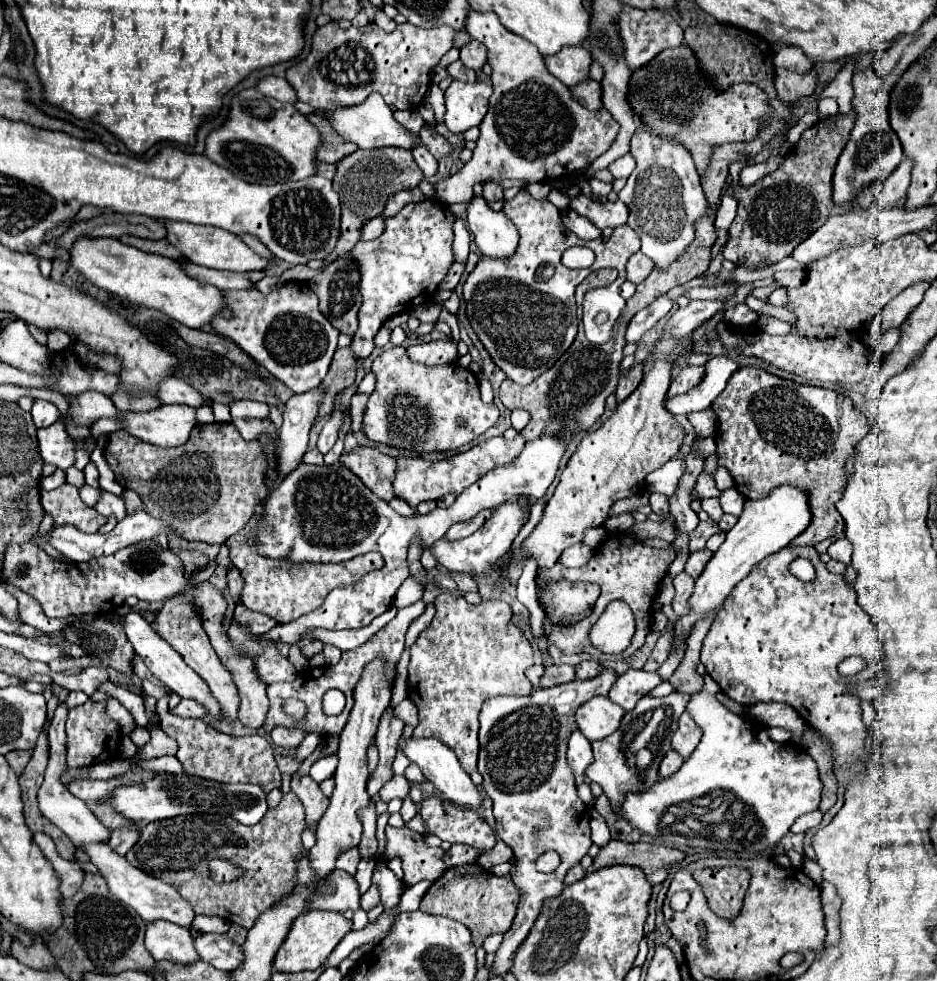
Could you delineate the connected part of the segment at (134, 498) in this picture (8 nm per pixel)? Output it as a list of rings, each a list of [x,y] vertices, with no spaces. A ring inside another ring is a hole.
[[[125,489],[123,491],[123,499],[125,499],[125,505],[127,505],[127,515],[133,515],[135,511],[143,509],[143,501],[141,501],[141,497],[135,491]]]

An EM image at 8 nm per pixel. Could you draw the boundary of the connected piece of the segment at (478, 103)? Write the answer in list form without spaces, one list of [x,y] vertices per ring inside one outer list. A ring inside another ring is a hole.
[[[453,81],[445,91],[445,117],[443,123],[451,133],[465,133],[469,127],[479,125],[487,113],[491,97],[491,83]]]

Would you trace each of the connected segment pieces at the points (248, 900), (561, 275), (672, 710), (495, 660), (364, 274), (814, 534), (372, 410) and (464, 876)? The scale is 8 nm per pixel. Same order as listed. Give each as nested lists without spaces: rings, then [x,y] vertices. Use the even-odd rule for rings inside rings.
[[[285,793],[279,807],[269,809],[253,827],[219,815],[179,815],[175,819],[153,821],[141,831],[139,841],[125,857],[131,865],[173,885],[195,913],[217,915],[223,919],[229,919],[231,915],[237,919],[237,925],[251,929],[261,913],[293,889],[297,871],[295,861],[303,851],[303,829],[303,805],[295,793]],[[213,859],[225,859],[243,867],[243,875],[227,883],[213,881],[209,869]]]
[[[525,189],[505,201],[503,211],[519,231],[517,251],[507,259],[481,257],[463,285],[463,299],[467,303],[467,319],[495,365],[499,365],[499,369],[515,383],[527,385],[547,371],[547,367],[551,367],[551,363],[571,347],[577,335],[573,301],[575,287],[589,273],[601,267],[625,271],[627,259],[639,251],[641,243],[639,235],[635,235],[629,225],[621,225],[613,231],[611,245],[605,245],[601,239],[579,239],[563,225],[561,211],[555,205],[547,199],[533,199]],[[571,245],[593,249],[595,263],[589,269],[565,267],[561,255]]]
[[[671,693],[663,699],[643,697],[637,707],[623,717],[623,725],[609,737],[593,741],[593,763],[587,767],[585,775],[599,783],[605,795],[611,799],[613,811],[623,801],[623,795],[629,791],[645,791],[659,779],[659,763],[663,755],[671,749],[671,739],[677,729],[677,721],[687,705],[689,695]]]
[[[441,593],[435,599],[437,613],[431,625],[417,637],[411,645],[411,663],[409,663],[409,699],[419,709],[419,725],[413,731],[415,739],[433,737],[445,743],[455,751],[459,763],[467,773],[477,769],[479,753],[479,711],[481,705],[499,695],[529,695],[533,691],[531,681],[525,677],[525,669],[533,665],[533,649],[525,639],[523,631],[511,621],[511,607],[505,601],[481,601],[479,605],[467,603],[463,597],[451,593]]]
[[[423,199],[419,203],[407,203],[397,215],[385,219],[385,231],[381,233],[381,237],[371,239],[371,241],[359,241],[349,251],[349,257],[353,259],[361,275],[359,293],[363,299],[359,315],[357,315],[359,329],[355,331],[351,345],[349,345],[357,361],[371,355],[371,351],[375,349],[373,337],[389,317],[399,315],[399,313],[411,313],[417,305],[433,301],[437,293],[437,285],[443,281],[445,273],[453,265],[453,251],[451,251],[453,223],[455,223],[455,215],[451,213],[451,209],[445,203],[439,203],[437,199]]]
[[[741,367],[735,371],[725,387],[725,391],[715,399],[711,405],[717,413],[717,453],[719,453],[719,465],[727,467],[737,491],[747,499],[763,499],[781,485],[795,485],[803,489],[809,497],[811,507],[811,523],[809,527],[793,540],[791,546],[815,546],[823,539],[829,539],[833,535],[841,535],[845,531],[843,517],[835,509],[835,501],[841,499],[847,469],[847,459],[853,457],[853,449],[867,435],[867,419],[865,415],[853,405],[853,401],[833,389],[825,387],[811,387],[811,385],[799,385],[789,379],[781,379],[777,375],[767,373],[761,367]]]
[[[391,347],[373,361],[371,371],[377,377],[377,385],[367,401],[367,411],[363,415],[363,433],[375,443],[387,443],[415,453],[459,449],[461,445],[483,435],[499,421],[499,409],[495,405],[485,405],[481,401],[479,381],[475,373],[463,369],[457,363],[443,365],[443,367],[427,367],[411,361],[405,347]]]
[[[471,863],[463,867],[445,869],[445,873],[427,889],[419,909],[431,915],[445,915],[463,923],[471,935],[473,943],[481,947],[481,941],[487,933],[505,933],[515,917],[519,893],[517,887],[511,883],[509,875],[495,877],[493,873],[485,871],[481,865]]]

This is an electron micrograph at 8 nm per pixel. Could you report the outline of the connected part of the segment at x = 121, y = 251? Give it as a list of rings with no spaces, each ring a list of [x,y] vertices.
[[[79,237],[79,239],[75,239],[69,253],[71,253],[69,265],[75,267],[95,287],[115,293],[115,295],[127,299],[129,303],[143,305],[149,309],[159,309],[161,313],[169,315],[171,319],[175,319],[187,327],[199,329],[205,323],[209,323],[215,313],[219,313],[223,309],[219,289],[215,289],[211,285],[203,285],[197,279],[187,277],[177,261],[167,259],[163,255],[145,253],[145,251],[141,251],[133,245],[125,245],[113,237],[99,237],[99,239]]]

